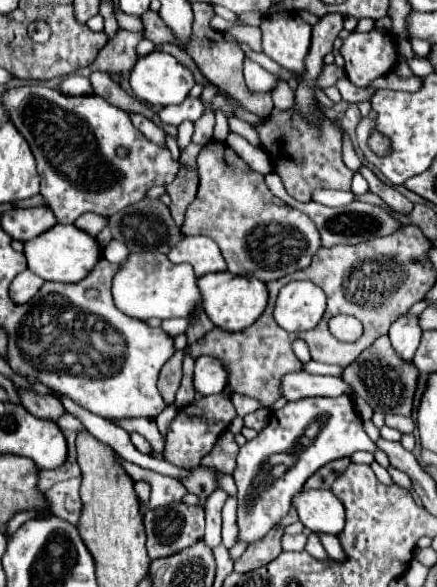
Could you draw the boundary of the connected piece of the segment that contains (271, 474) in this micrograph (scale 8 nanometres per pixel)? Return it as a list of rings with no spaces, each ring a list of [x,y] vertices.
[[[308,397],[300,401],[286,403],[282,409],[272,411],[272,417],[268,425],[258,433],[256,439],[248,441],[244,447],[240,447],[238,453],[238,467],[234,471],[234,481],[238,487],[238,527],[240,527],[240,541],[254,543],[260,537],[264,537],[290,509],[292,497],[302,489],[306,479],[318,471],[322,465],[350,457],[354,451],[372,451],[382,453],[376,449],[374,441],[366,435],[362,429],[362,419],[358,417],[352,399],[350,397]]]

